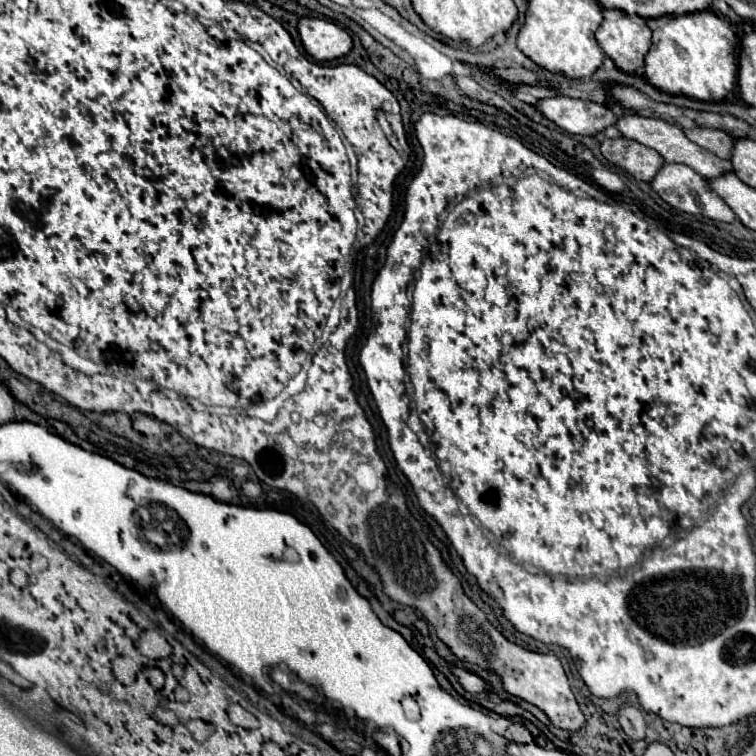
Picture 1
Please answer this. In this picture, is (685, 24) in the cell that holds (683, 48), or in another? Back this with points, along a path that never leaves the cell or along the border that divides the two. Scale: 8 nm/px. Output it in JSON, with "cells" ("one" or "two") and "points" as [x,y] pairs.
{"cells":"one","points":[[696,42]]}

